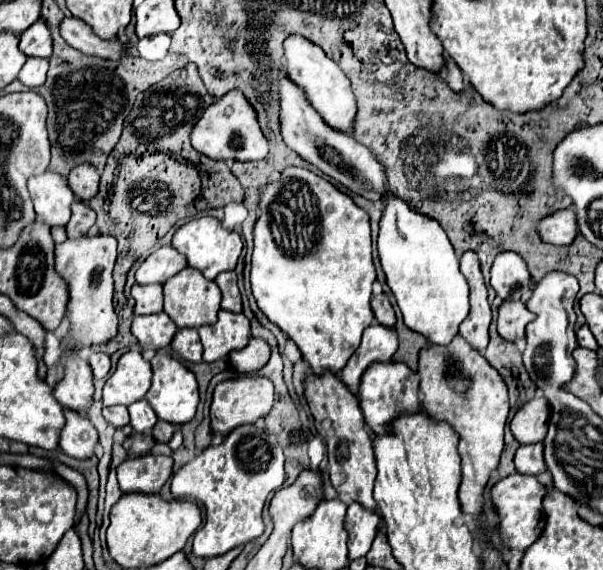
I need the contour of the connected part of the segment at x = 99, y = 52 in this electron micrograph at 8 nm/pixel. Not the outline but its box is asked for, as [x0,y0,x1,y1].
[60,17,124,59]

